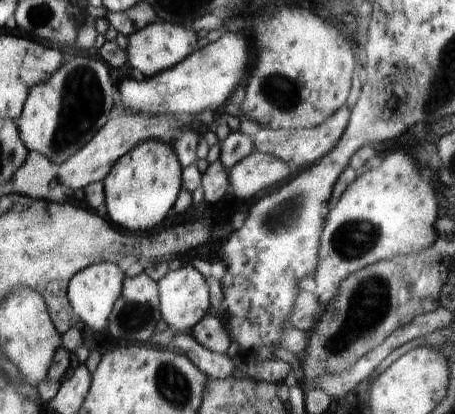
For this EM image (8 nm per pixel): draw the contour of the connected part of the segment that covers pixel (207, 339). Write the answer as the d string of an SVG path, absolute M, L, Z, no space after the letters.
M217 312L205 315L199 323L194 325L193 337L203 347L220 354L227 353L231 343L222 323L222 316Z

